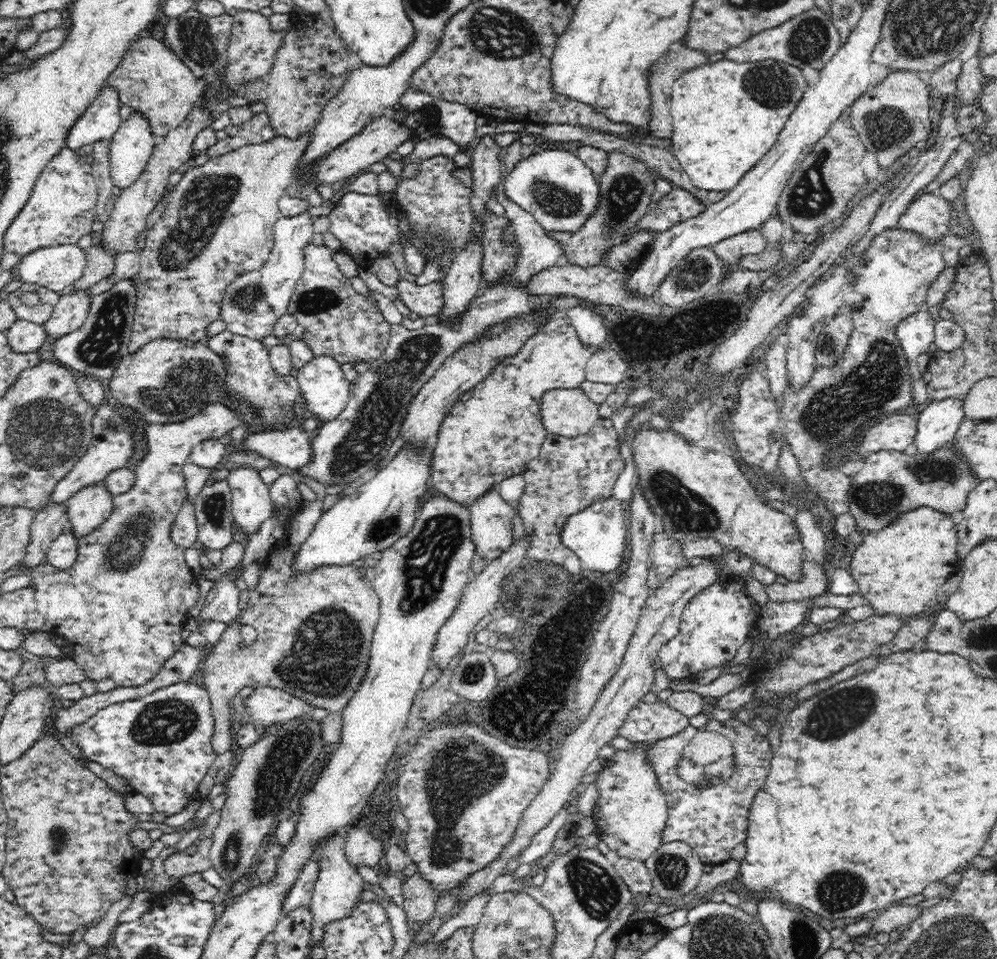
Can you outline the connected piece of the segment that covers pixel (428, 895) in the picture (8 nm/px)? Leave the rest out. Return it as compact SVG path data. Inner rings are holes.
M418 873L412 877L404 877L403 895L404 902L401 906L406 912L408 923L426 923L434 916L435 904L440 892L427 880L423 880Z

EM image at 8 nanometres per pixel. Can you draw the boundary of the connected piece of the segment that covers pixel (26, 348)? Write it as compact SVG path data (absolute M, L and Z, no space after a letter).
M16 319L4 332L10 347L16 352L37 352L46 342L46 329L43 324Z

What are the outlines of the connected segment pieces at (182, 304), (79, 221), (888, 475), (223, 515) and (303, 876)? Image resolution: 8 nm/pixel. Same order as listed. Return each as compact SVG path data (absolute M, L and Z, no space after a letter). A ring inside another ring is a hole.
M310 133L301 135L297 140L290 140L284 136L276 136L272 141L264 141L263 144L248 144L242 146L242 148L238 148L238 150L234 150L234 152L212 157L206 164L202 164L202 166L193 166L190 164L185 168L182 180L180 180L178 185L168 194L168 202L165 204L162 216L152 228L146 231L146 247L142 248L139 253L140 270L138 274L135 274L132 278L135 284L135 291L137 292L137 301L128 352L136 352L145 344L156 339L186 339L198 341L205 345L207 344L210 336L206 335L206 328L208 328L208 325L212 324L214 320L220 319L221 313L219 312L219 308L221 307L222 296L225 295L227 286L236 277L242 276L244 273L250 271L258 270L264 263L268 262L268 256L274 242L273 226L275 220L278 220L280 216L277 202L282 195L286 194L286 188L294 183L292 180L294 169L298 166L297 162L302 153L306 152L308 144L310 144Z
M64 148L50 160L43 172L38 176L34 190L27 203L18 211L14 220L4 233L4 252L19 255L21 258L30 255L40 248L62 244L76 245L80 238L92 232L92 223L96 219L98 191L91 173L91 166L81 156L80 151Z
M948 442L942 447L936 449L934 452L930 452L928 456L926 453L916 453L914 455L904 454L904 452L895 451L895 450L879 450L878 452L873 452L869 454L869 457L864 462L864 468L860 470L855 476L852 478L852 482L850 482L850 488L848 492L848 504L849 504L849 513L852 514L854 519L856 519L856 524L859 529L866 528L869 531L878 531L886 528L886 526L890 526L896 520L896 518L900 517L904 512L908 512L910 510L916 510L916 508L922 507L930 507L938 512L942 512L943 514L950 514L954 510L962 510L967 503L967 496L971 490L974 490L976 486L980 483L980 479L974 473L972 467L970 467L970 460L966 459L964 455L960 455L960 453L954 451L954 446L952 442Z
M223 478L214 482L211 486L204 486L193 500L195 517L197 520L197 540L210 550L222 550L228 544L232 544L233 514L231 488L227 480Z
M312 858L300 872L296 884L290 888L290 894L286 894L282 902L282 912L285 915L296 907L308 907L315 887L315 882L320 875L321 862Z

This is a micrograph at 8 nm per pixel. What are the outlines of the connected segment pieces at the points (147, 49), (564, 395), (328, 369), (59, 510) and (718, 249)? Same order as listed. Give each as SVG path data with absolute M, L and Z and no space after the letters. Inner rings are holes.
M152 37L137 38L128 45L120 62L107 77L111 88L117 90L120 106L128 106L132 114L142 116L150 123L150 131L158 140L166 137L172 130L175 130L186 119L194 104L200 100L203 92L202 82L181 60L174 54L174 51L164 43L164 40L153 39Z
M580 388L547 391L541 400L541 419L547 433L575 437L588 434L599 419L599 404L592 402Z
M314 356L308 364L298 368L296 379L302 389L305 409L310 410L319 421L330 422L337 418L350 400L352 383L344 377L340 366L341 364L330 356Z
M48 503L39 511L31 526L30 544L20 566L25 572L44 563L50 543L71 528L65 503Z
M754 229L729 236L714 245L712 250L723 263L725 273L728 273L740 263L740 258L758 255L765 250L766 246L767 241L762 233Z

